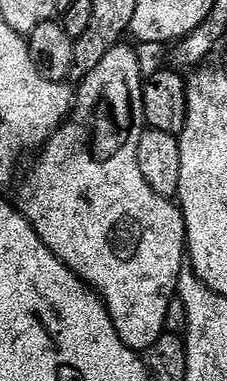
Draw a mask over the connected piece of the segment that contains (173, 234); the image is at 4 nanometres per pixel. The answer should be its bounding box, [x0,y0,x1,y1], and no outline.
[16,42,188,350]

